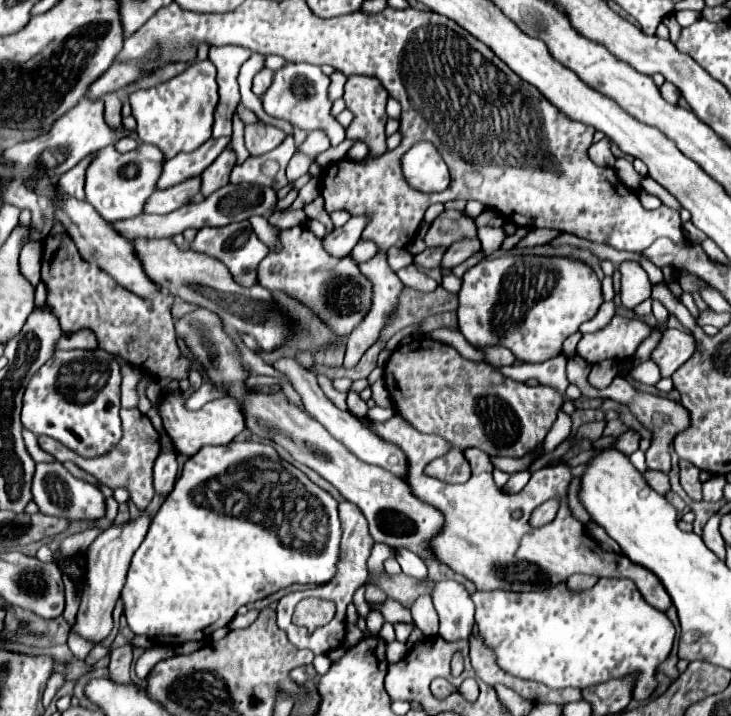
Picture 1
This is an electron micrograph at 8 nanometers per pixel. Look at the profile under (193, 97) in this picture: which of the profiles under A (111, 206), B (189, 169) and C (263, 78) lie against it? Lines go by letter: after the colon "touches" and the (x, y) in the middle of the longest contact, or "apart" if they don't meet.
A: touches (156, 147)
B: touches (189, 151)
C: apart

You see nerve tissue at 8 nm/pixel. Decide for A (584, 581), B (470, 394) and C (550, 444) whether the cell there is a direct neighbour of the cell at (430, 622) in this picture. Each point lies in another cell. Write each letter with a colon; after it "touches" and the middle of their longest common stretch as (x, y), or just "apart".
A: apart
B: apart
C: apart

